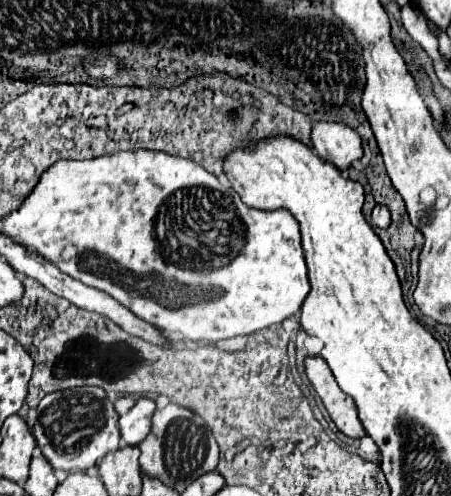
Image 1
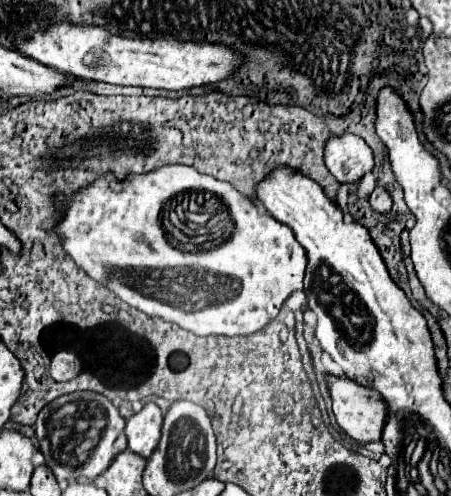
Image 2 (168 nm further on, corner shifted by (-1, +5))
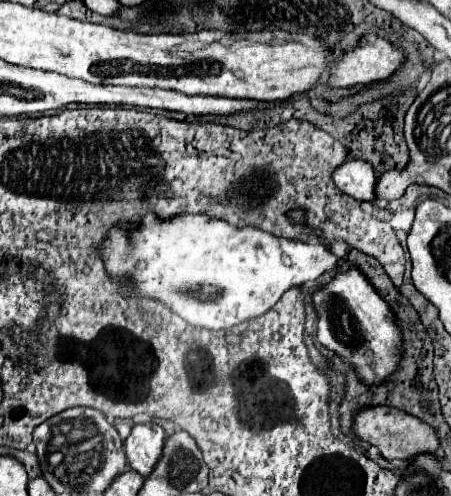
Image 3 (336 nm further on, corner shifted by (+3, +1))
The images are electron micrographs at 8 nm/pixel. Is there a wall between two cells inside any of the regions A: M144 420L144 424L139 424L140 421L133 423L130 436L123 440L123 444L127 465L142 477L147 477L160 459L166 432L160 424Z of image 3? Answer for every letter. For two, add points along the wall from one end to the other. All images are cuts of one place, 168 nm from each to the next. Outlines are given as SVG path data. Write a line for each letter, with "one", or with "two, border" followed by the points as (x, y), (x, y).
A: one

